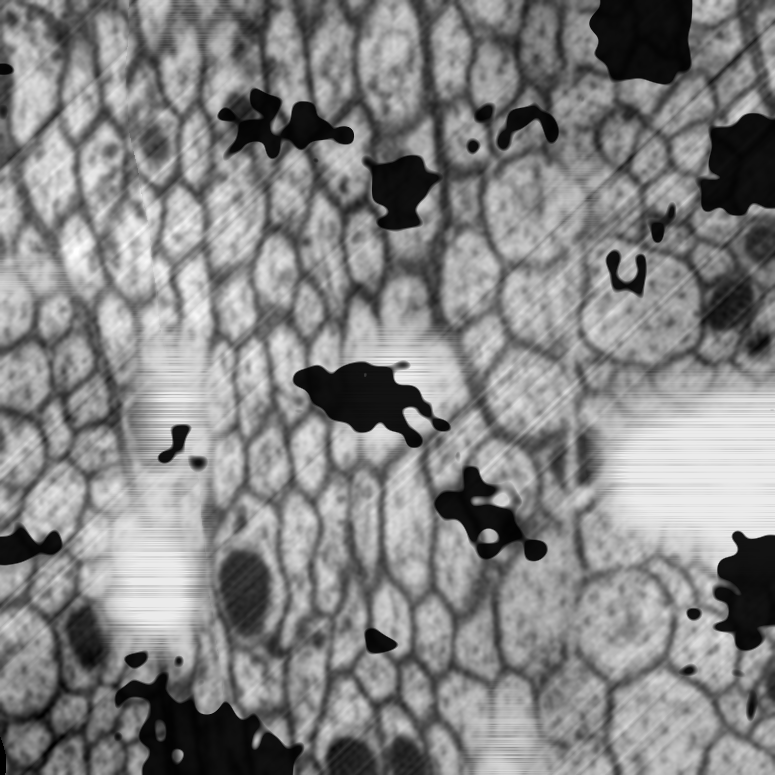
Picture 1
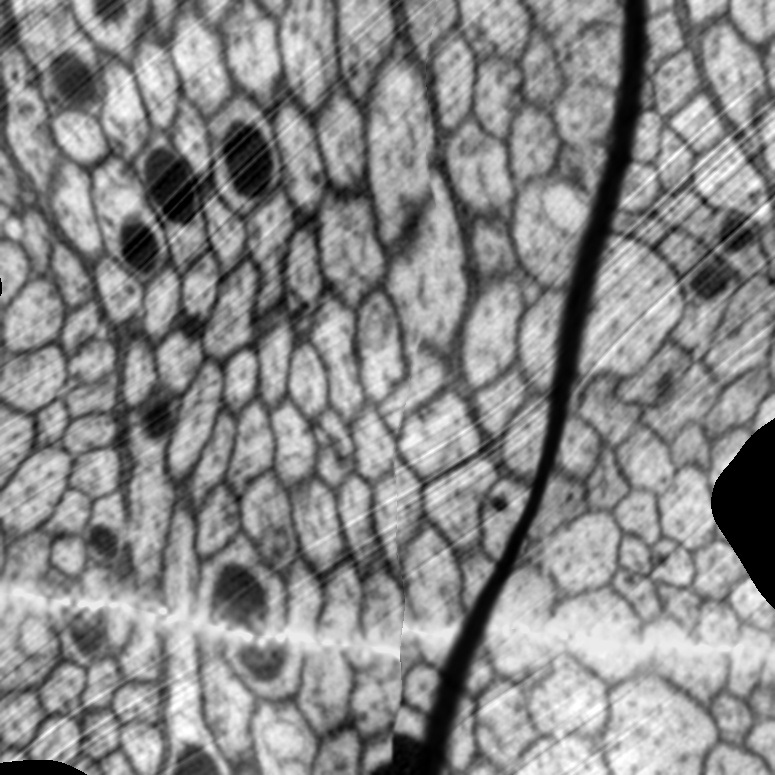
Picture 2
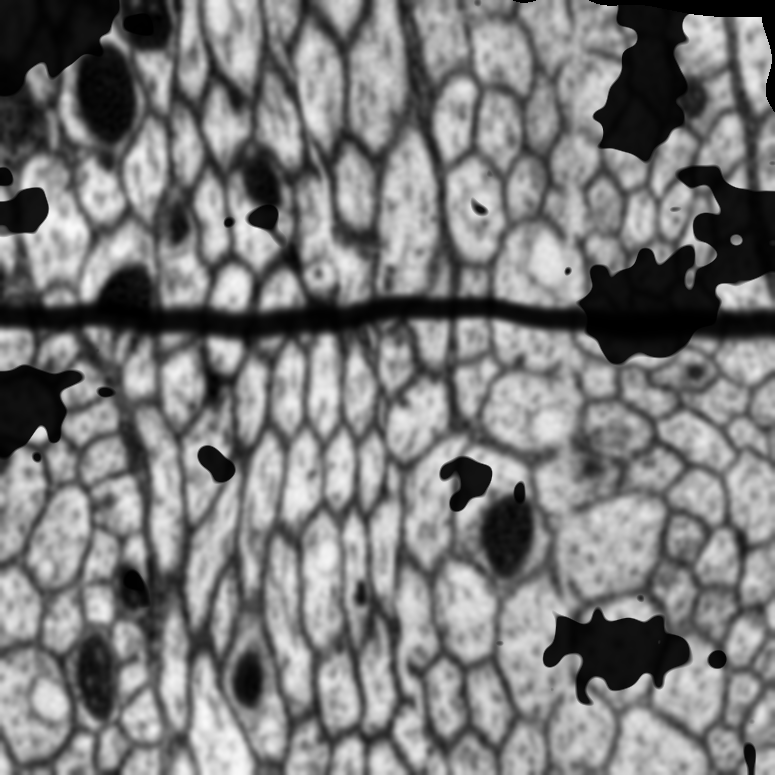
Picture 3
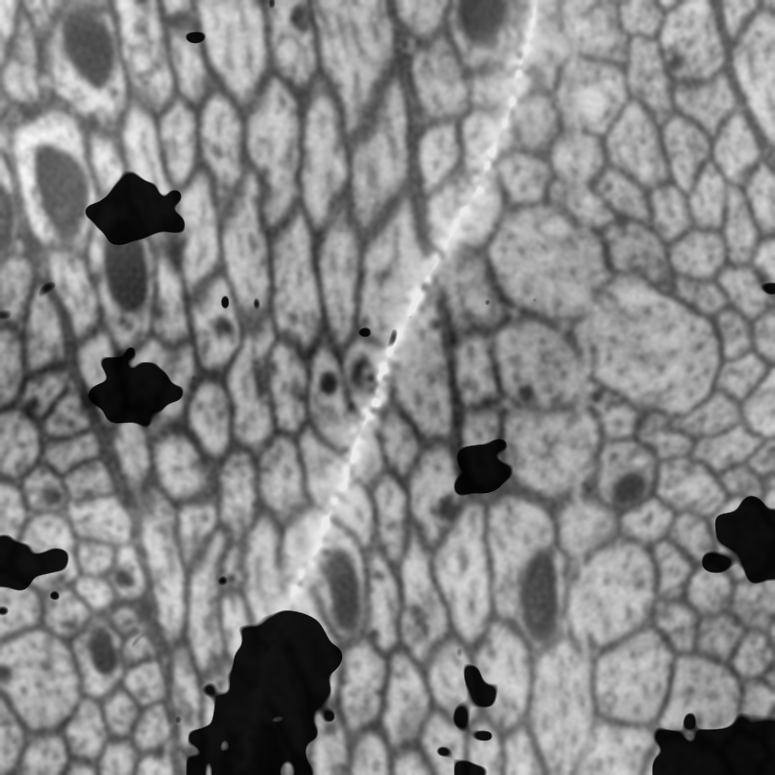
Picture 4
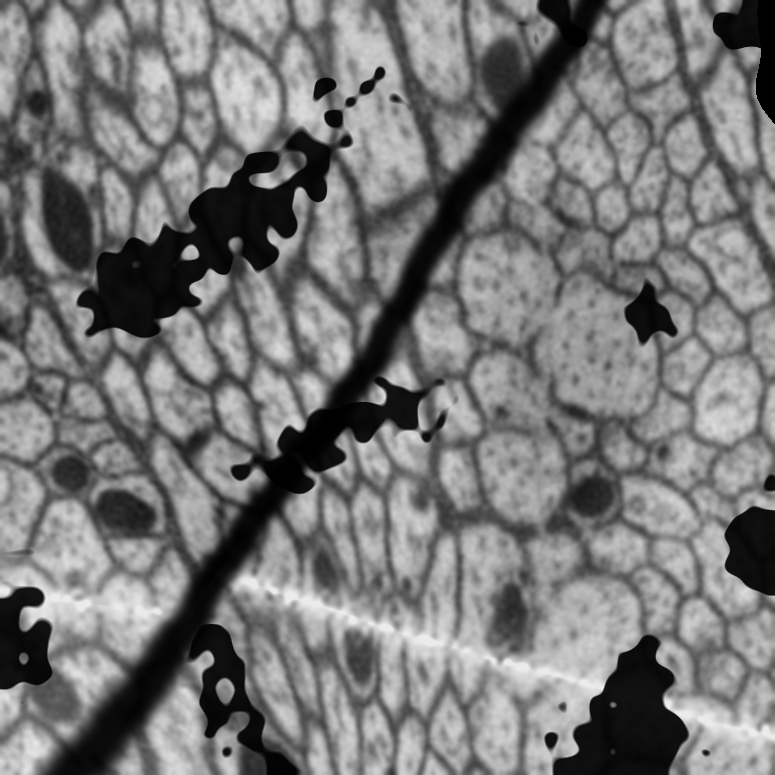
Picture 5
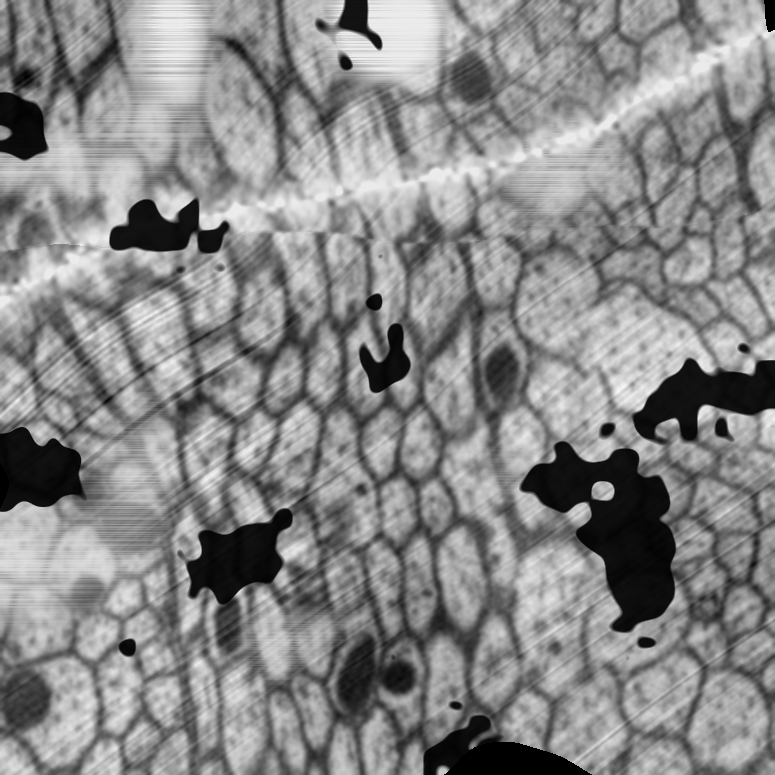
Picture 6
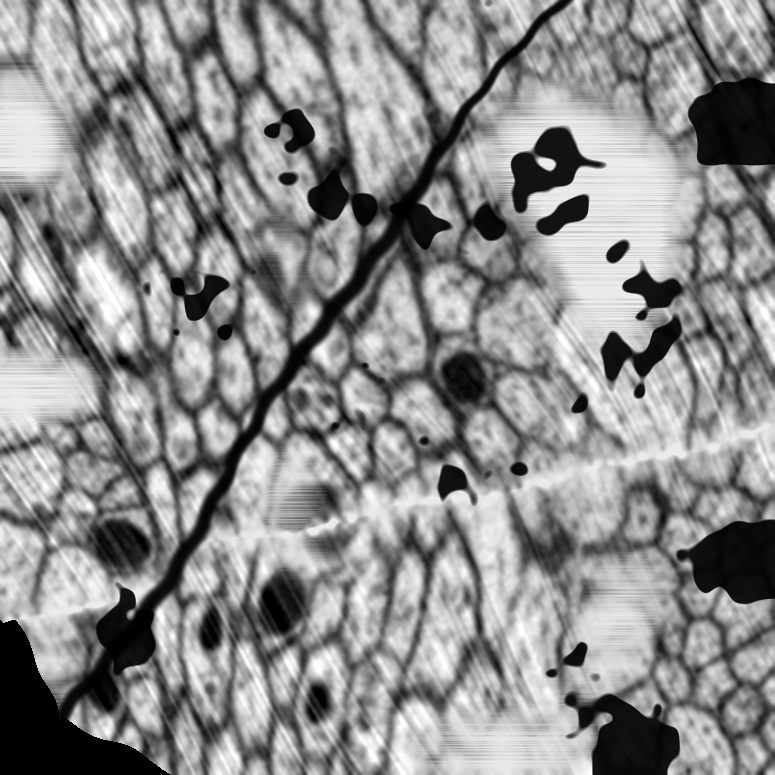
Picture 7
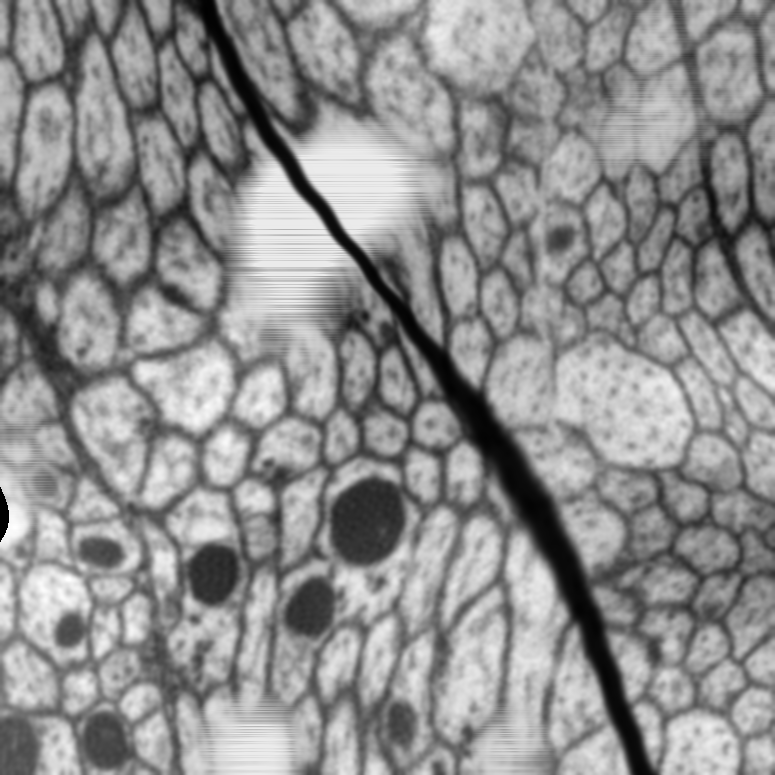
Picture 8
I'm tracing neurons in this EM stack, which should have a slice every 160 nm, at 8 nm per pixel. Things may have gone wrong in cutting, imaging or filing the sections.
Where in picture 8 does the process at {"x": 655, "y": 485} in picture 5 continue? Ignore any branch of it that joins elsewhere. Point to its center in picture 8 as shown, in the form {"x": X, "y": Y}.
{"x": 714, "y": 551}

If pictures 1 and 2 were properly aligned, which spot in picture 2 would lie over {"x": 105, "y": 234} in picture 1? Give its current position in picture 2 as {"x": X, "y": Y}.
{"x": 126, "y": 230}

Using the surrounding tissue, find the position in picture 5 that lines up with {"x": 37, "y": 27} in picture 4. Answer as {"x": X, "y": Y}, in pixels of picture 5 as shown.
{"x": 40, "y": 44}

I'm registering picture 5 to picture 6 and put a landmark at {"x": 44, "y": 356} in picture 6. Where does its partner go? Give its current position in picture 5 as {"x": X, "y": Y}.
{"x": 45, "y": 357}

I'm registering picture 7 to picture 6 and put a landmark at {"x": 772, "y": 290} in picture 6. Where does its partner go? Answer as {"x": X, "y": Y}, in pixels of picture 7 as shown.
{"x": 753, "y": 284}

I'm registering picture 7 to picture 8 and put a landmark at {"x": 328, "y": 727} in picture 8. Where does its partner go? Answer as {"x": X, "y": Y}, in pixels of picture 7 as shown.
{"x": 304, "y": 728}

